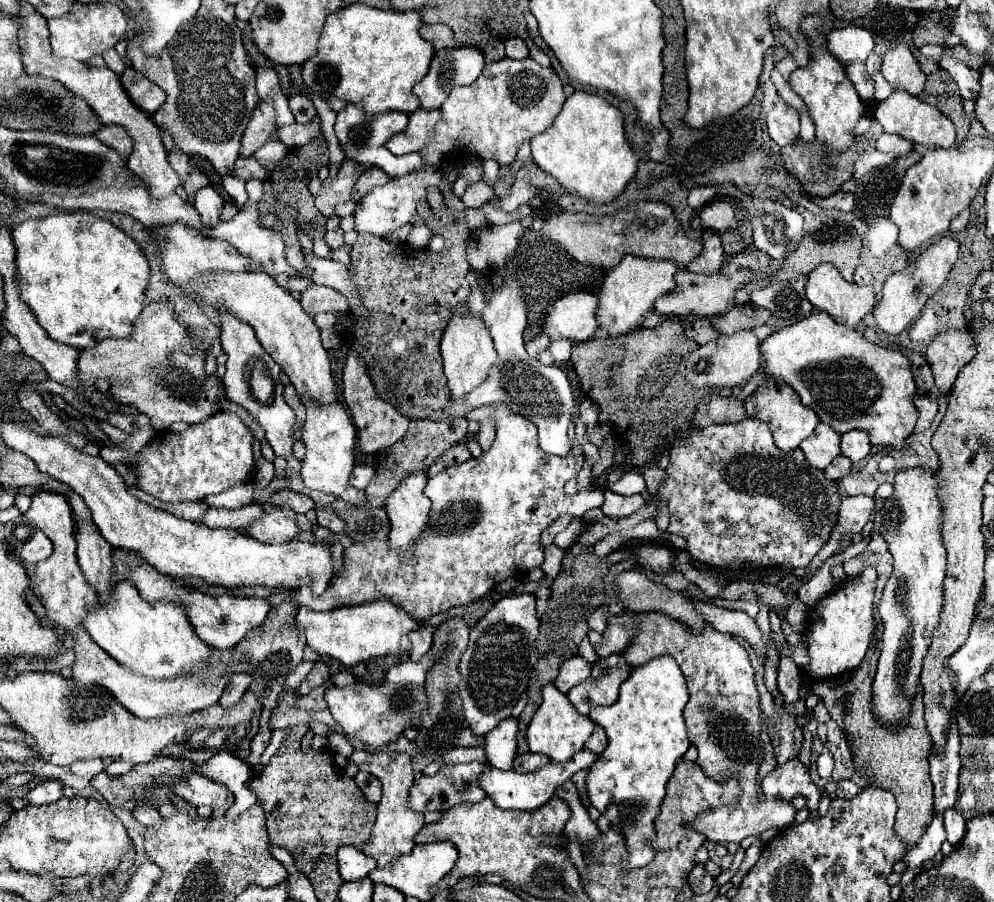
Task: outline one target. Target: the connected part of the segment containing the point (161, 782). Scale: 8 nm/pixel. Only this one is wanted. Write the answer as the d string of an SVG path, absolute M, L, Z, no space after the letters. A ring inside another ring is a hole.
M158 757L152 763L142 763L142 765L134 765L126 775L118 775L112 777L108 773L98 773L92 777L90 785L110 803L109 808L122 822L122 815L130 815L134 817L134 809L138 805L152 805L158 815L160 815L158 807L164 803L172 803L172 799L176 797L172 793L172 783L180 777L184 777L184 773L194 773L198 767L198 763L190 761L190 759L180 759L180 757Z

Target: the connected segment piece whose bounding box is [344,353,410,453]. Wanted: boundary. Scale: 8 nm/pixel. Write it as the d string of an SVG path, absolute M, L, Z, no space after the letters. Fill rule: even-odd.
M350 353L346 367L344 367L344 401L352 413L354 425L358 429L360 451L362 453L378 453L380 449L386 449L386 447L394 445L398 439L402 439L410 421L404 415L400 415L388 401L384 401L376 395L372 379L366 373L368 371L364 367L364 361L356 353Z

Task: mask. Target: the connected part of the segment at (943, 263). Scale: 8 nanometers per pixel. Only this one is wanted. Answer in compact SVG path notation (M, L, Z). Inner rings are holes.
M942 237L934 245L930 245L914 263L910 263L904 271L890 275L884 281L882 287L882 299L874 309L874 319L878 327L888 333L888 335L898 335L904 331L922 311L924 303L930 299L932 293L938 291L938 287L946 281L950 269L954 267L958 259L958 239L952 237Z

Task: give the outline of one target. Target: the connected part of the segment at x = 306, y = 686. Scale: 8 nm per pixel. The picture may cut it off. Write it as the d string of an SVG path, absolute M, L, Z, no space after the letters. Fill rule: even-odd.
M316 661L314 663L314 669L312 669L312 673L308 673L308 677L306 677L306 681L298 687L298 691L300 691L300 695L308 695L314 687L318 687L318 685L322 685L326 679L330 677L330 669L328 669L328 665L326 663L322 663L322 661Z

